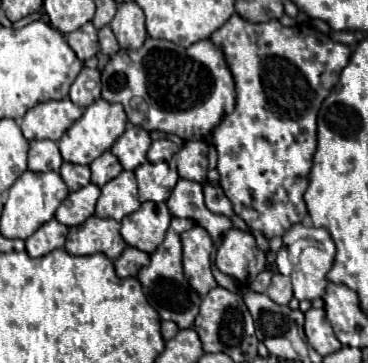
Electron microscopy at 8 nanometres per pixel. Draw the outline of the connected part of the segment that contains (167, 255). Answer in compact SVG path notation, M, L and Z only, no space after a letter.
M171 218L171 226L167 230L163 244L159 244L159 248L151 254L151 262L145 268L141 268L137 274L147 302L159 312L163 320L171 320L179 328L193 326L195 316L199 314L199 302L201 302L201 296L185 280L183 264L181 264L181 234L193 226L197 226L197 222L191 218Z

